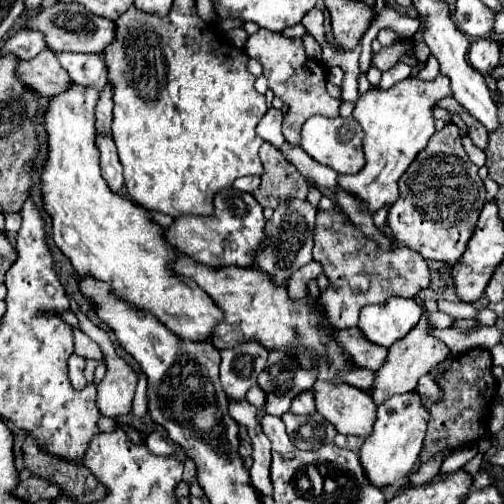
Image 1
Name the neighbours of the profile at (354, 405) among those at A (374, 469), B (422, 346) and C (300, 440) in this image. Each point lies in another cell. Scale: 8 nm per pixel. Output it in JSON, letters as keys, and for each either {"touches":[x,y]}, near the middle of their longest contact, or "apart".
{"A":{"touches":[374,424]},"B":{"touches":[374,401]},"C":{"touches":[327,420]}}

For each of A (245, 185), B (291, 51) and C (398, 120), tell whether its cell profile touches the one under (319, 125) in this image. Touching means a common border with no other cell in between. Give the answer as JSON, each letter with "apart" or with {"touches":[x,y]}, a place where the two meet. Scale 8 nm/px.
{"A":"apart","B":{"touches":[313,116]},"C":{"touches":[362,147]}}

